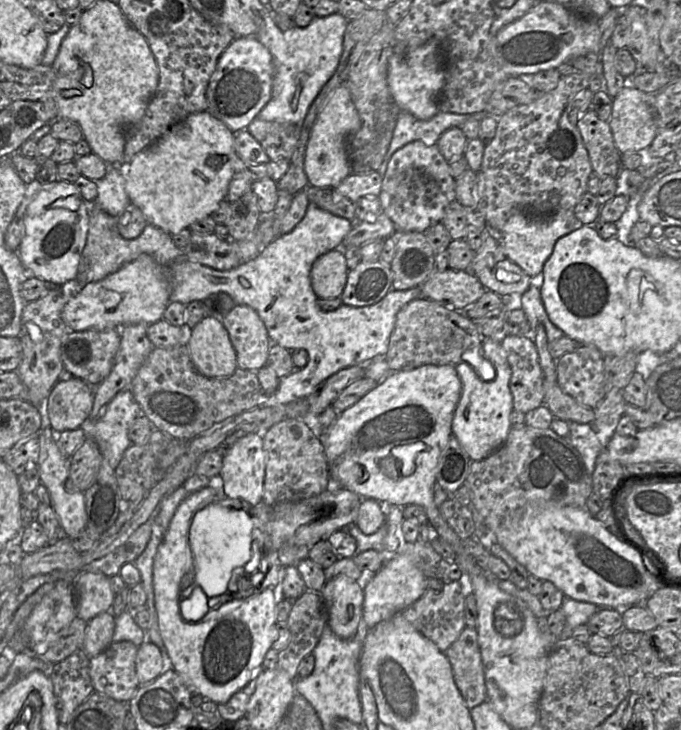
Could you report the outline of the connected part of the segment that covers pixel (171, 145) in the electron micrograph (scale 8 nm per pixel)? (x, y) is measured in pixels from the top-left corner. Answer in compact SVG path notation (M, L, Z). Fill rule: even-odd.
M199 112L173 125L159 139L137 153L125 166L125 191L131 204L139 207L148 224L169 235L189 229L194 222L210 216L225 200L229 183L235 175L234 162L239 156L235 149L235 133L209 112Z

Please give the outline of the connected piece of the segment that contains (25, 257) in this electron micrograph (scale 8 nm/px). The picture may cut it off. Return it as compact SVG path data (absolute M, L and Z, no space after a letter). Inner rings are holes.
M56 181L42 187L27 207L24 224L25 234L18 255L29 274L44 280L51 287L61 287L67 281L75 279L89 230L87 202L76 185L71 182Z

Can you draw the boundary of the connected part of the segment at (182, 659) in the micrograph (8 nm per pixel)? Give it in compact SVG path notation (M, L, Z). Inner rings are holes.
M211 486L187 496L177 507L165 535L158 546L153 562L153 591L158 628L163 644L172 663L172 668L190 690L196 690L205 699L216 704L226 703L233 694L246 686L262 669L266 653L272 648L276 638L276 606L281 585L268 588L247 598L234 598L218 607L210 608L196 622L185 620L181 615L181 584L184 578L194 574L193 556L189 545L189 528L194 514L219 499Z

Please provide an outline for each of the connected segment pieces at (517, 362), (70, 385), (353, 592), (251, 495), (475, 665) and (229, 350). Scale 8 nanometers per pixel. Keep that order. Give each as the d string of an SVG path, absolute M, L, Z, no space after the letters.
M502 335L499 341L512 371L509 386L513 410L527 413L544 404L544 375L533 339Z
M74 377L59 379L45 404L38 407L42 428L50 427L55 433L60 433L86 425L90 419L93 399L93 386L90 384Z
M337 576L325 583L320 594L327 608L328 625L335 635L353 638L363 613L363 582Z
M262 433L241 437L223 459L219 475L223 479L223 496L245 500L252 506L263 502L265 468Z
M465 627L447 649L454 681L465 703L472 709L487 701L484 668L475 628Z
M206 316L190 330L187 347L196 370L208 378L226 378L238 368L228 331L213 316Z

